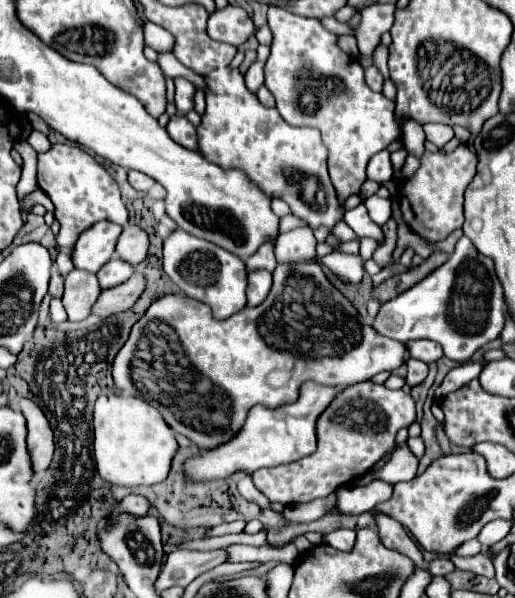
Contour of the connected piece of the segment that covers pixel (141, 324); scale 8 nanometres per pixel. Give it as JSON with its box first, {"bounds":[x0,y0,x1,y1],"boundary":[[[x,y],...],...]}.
{"bounds":[113,318,149,396],"boundary":[[[141,318],[141,320],[133,326],[129,340],[127,340],[125,346],[119,350],[119,354],[115,356],[115,362],[113,362],[113,366],[115,366],[115,378],[113,378],[113,382],[115,382],[115,386],[117,386],[123,394],[127,394],[127,396],[139,396],[139,390],[137,390],[137,388],[133,386],[133,382],[131,382],[129,362],[131,362],[131,358],[133,358],[133,352],[137,350],[137,340],[141,338],[143,328],[145,328],[147,322],[149,322],[147,318]]]}

